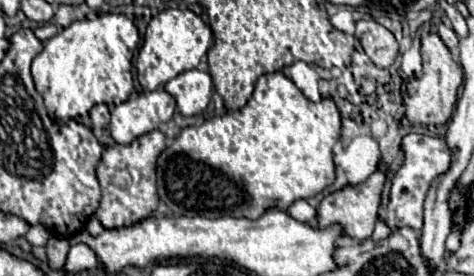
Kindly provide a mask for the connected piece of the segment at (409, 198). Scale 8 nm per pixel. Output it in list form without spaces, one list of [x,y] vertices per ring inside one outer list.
[[[408,134],[402,140],[402,148],[406,152],[406,160],[404,160],[404,166],[396,172],[396,176],[392,180],[386,224],[392,230],[398,228],[398,226],[412,226],[414,230],[420,230],[422,228],[424,196],[428,192],[428,186],[430,186],[432,178],[436,178],[438,174],[448,170],[450,150],[444,144],[444,138],[430,138],[430,136],[418,136],[418,134]]]

